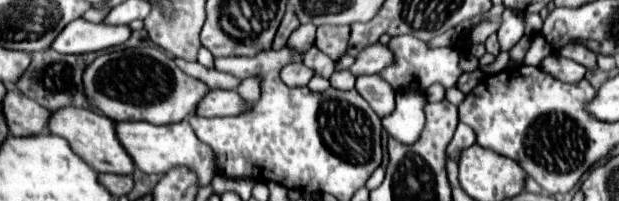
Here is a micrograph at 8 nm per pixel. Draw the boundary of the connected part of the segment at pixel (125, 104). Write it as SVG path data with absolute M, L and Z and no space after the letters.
M146 46L98 56L84 72L84 90L90 104L114 122L146 120L150 124L176 124L194 116L194 108L198 108L210 88L186 76L164 50Z

